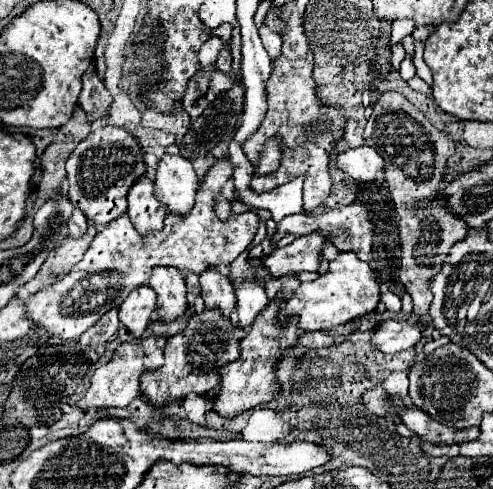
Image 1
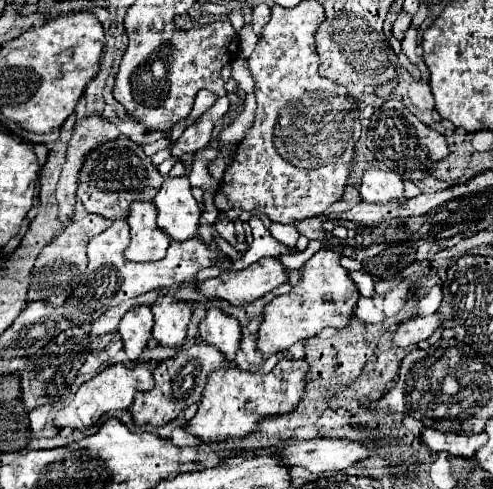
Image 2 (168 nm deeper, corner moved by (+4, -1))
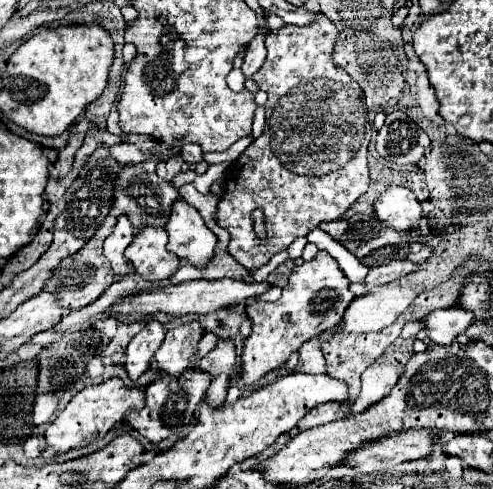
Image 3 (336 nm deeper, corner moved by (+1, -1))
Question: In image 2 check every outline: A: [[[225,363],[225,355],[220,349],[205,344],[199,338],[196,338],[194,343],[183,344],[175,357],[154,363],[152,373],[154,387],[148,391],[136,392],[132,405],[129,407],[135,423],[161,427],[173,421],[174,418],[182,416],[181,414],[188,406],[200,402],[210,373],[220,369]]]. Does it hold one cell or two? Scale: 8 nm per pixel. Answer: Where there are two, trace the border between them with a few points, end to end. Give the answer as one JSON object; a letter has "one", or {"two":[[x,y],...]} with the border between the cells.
{"A":"one"}

